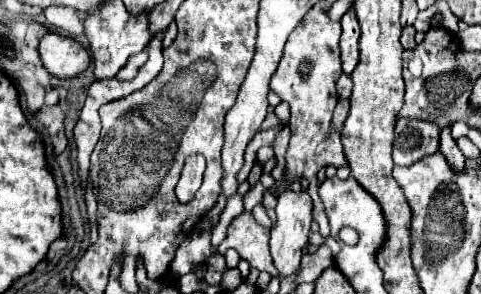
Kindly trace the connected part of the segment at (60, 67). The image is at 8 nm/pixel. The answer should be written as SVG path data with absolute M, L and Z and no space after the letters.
M48 31L40 39L38 51L40 51L40 59L46 71L58 79L76 77L90 63L88 51L76 39L64 37L52 31Z

